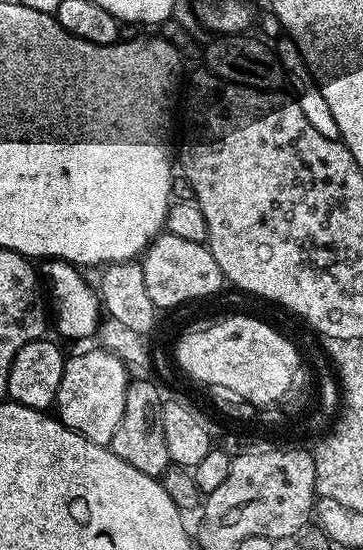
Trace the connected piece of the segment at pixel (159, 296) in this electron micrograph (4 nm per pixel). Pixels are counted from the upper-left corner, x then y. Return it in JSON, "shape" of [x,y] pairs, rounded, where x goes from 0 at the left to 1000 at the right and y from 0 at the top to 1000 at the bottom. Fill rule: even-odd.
{"shape":[[[452,422],[413,440],[383,476],[391,484],[405,533],[435,565],[477,564],[507,549],[532,549],[540,542],[576,542],[606,520],[614,520],[609,489],[592,480],[573,445],[501,436],[496,429],[471,429]]]}

